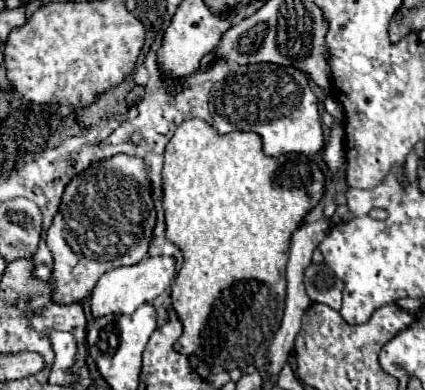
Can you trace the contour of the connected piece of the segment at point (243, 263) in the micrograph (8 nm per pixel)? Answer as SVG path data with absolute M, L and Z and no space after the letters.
M187 119L181 123L181 127L175 131L173 139L169 141L165 149L165 165L163 165L163 211L165 211L165 237L177 245L183 253L183 265L177 273L177 281L171 287L171 315L177 317L183 325L183 335L173 345L173 349L181 355L195 355L207 365L221 365L225 371L241 369L245 371L249 365L259 363L259 359L267 353L271 339L281 325L283 317L283 303L285 303L285 267L289 261L289 247L291 247L291 235L299 225L303 223L303 217L321 201L325 191L325 177L319 171L319 167L305 155L287 153L279 157L267 157L261 151L261 139L253 133L233 131L227 135L217 135L213 127L201 119Z

